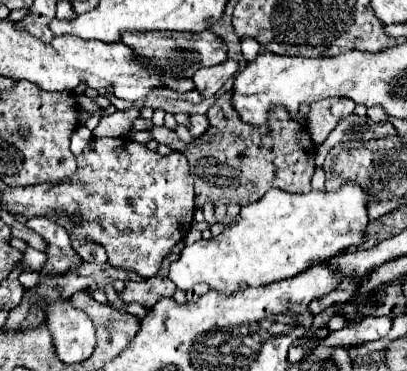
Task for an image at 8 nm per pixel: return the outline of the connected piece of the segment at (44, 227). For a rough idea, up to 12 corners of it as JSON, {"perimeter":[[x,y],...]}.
{"perimeter":[[46,217],[28,219],[26,225],[40,233],[48,261],[40,271],[60,275],[80,261],[74,257],[70,237]]}

